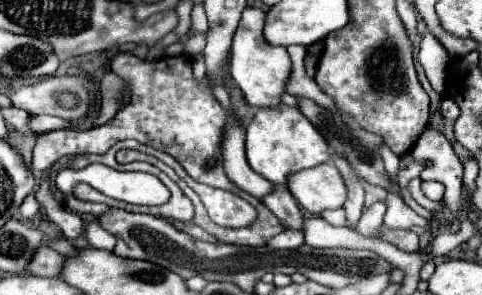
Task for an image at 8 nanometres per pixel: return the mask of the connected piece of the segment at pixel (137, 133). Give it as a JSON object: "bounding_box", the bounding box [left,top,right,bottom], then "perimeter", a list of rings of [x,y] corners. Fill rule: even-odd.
{"bounding_box":[32,55,286,247],"perimeter":[[[185,55],[176,57],[165,56],[158,61],[148,61],[148,65],[112,65],[112,71],[118,73],[122,79],[128,81],[132,89],[132,103],[126,105],[118,117],[112,121],[88,129],[88,131],[72,131],[72,129],[60,129],[40,135],[32,167],[34,169],[50,169],[62,155],[78,155],[78,153],[104,154],[118,143],[118,139],[136,139],[144,145],[152,145],[160,151],[166,151],[172,155],[180,165],[186,169],[186,173],[210,187],[226,189],[242,199],[250,201],[258,209],[258,221],[250,225],[248,229],[218,229],[212,221],[206,221],[202,229],[222,239],[222,243],[234,243],[234,245],[250,245],[260,247],[266,245],[274,235],[282,233],[286,225],[262,205],[260,199],[252,197],[250,193],[238,189],[224,173],[222,169],[222,153],[220,153],[220,139],[222,139],[222,127],[226,121],[226,111],[220,107],[220,103],[212,97],[210,87],[206,91],[198,89],[193,77],[192,63]],[[186,153],[186,159],[184,159]]]}

